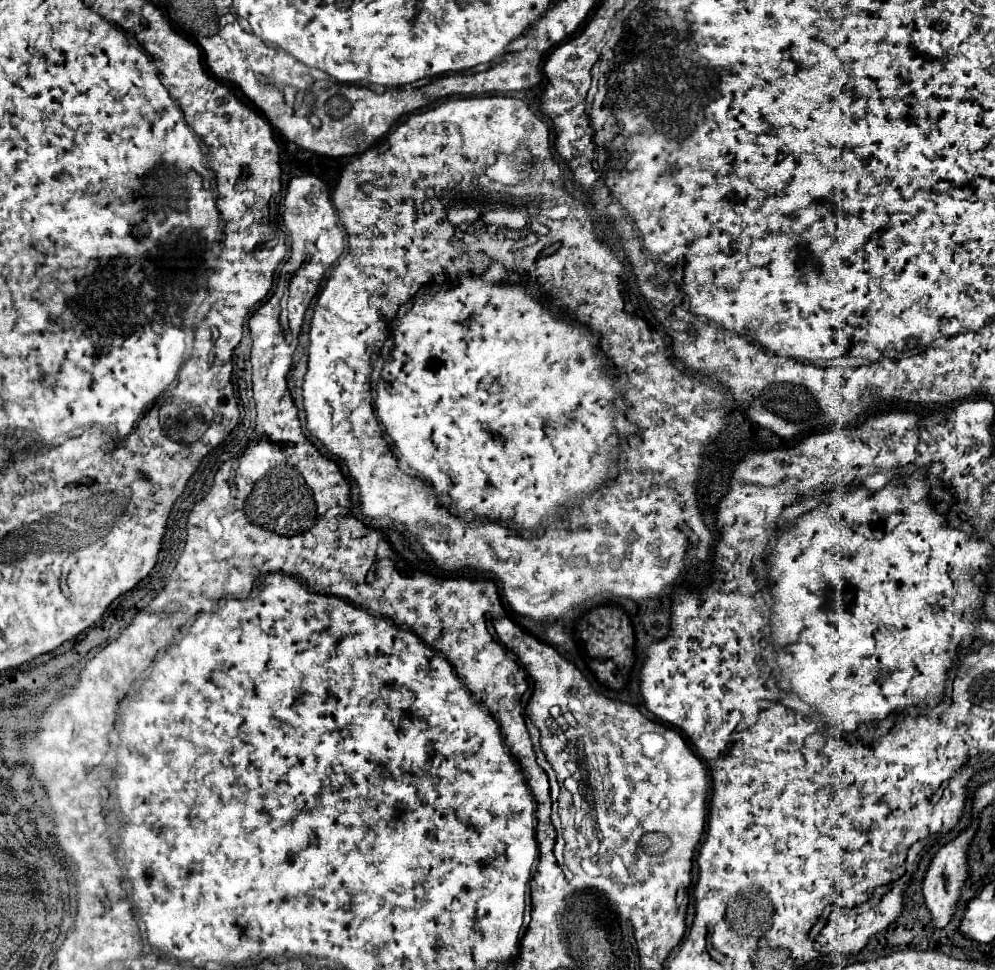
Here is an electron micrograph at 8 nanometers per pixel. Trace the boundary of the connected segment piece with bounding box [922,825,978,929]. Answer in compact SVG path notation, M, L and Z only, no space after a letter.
M970 825L964 833L960 833L954 841L946 843L932 859L928 873L924 877L924 885L922 885L922 893L924 893L924 901L928 905L928 911L932 913L932 927L942 929L948 925L948 921L952 919L956 907L958 907L958 899L962 895L962 887L964 883L970 879L970 865L968 865L968 847L972 843L974 833L978 831L978 825Z

